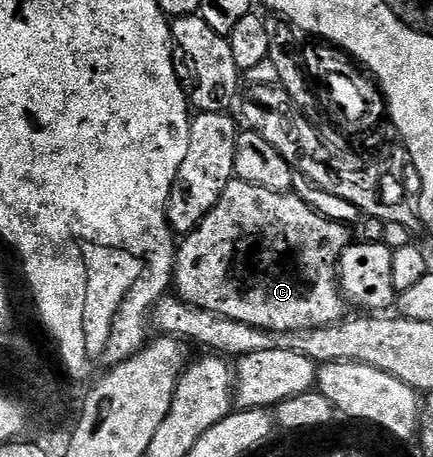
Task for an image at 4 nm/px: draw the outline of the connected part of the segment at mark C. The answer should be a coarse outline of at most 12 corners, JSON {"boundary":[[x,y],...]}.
{"boundary":[[235,177],[176,246],[191,306],[272,334],[345,317],[354,235]]}

